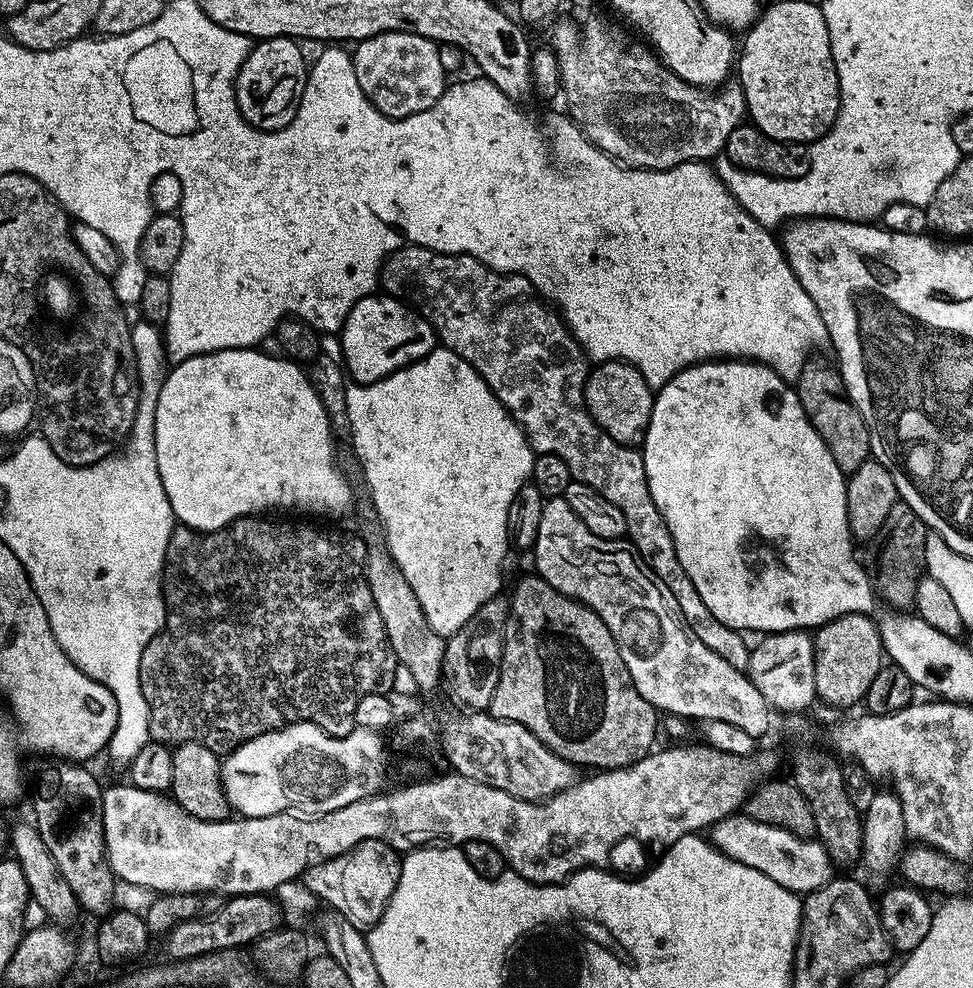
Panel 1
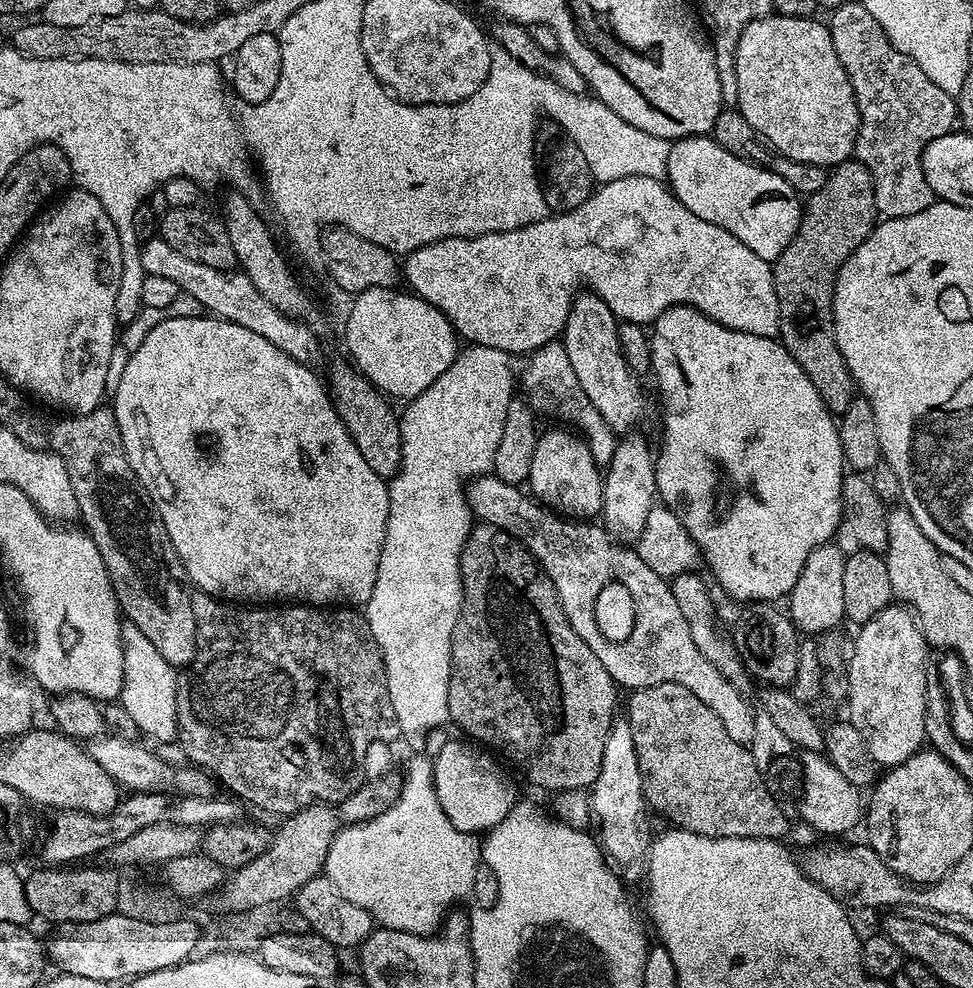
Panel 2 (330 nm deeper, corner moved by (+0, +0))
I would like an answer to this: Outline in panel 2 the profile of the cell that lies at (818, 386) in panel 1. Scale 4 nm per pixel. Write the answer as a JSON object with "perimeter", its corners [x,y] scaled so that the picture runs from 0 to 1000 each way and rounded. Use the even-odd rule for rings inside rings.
{"perimeter":[[[879,160],[866,162],[864,166],[858,167],[852,173],[849,188],[845,188],[845,192],[829,199],[816,241],[793,267],[795,294],[800,298],[800,314],[802,315],[800,343],[806,353],[814,359],[816,366],[824,370],[832,387],[837,387],[837,395],[841,395],[845,407],[856,419],[867,417],[869,411],[874,411],[874,407],[878,404],[876,380],[861,354],[859,334],[855,331],[855,303],[859,293],[859,282],[869,261],[895,237],[901,226],[898,184],[894,172],[885,162]]]}

